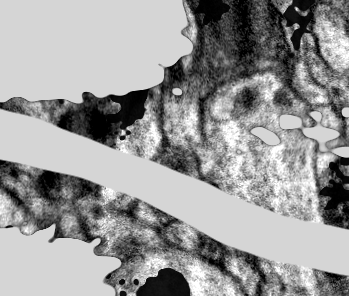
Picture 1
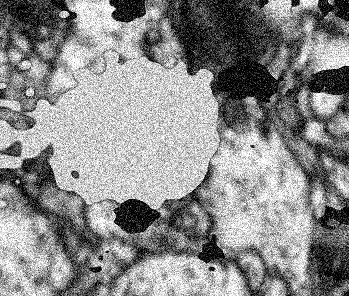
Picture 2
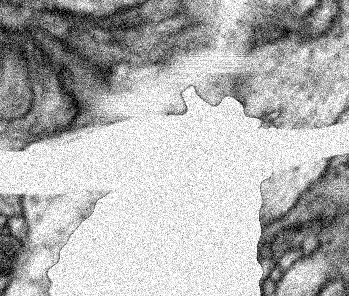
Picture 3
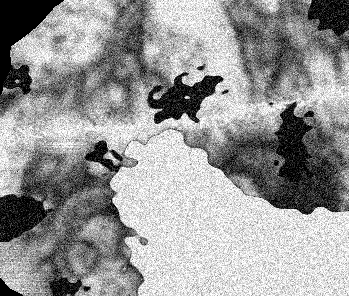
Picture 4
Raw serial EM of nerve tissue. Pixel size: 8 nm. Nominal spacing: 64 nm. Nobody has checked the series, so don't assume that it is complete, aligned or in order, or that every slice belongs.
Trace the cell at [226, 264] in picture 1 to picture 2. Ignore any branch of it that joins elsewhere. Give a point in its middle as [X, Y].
[249, 263]

